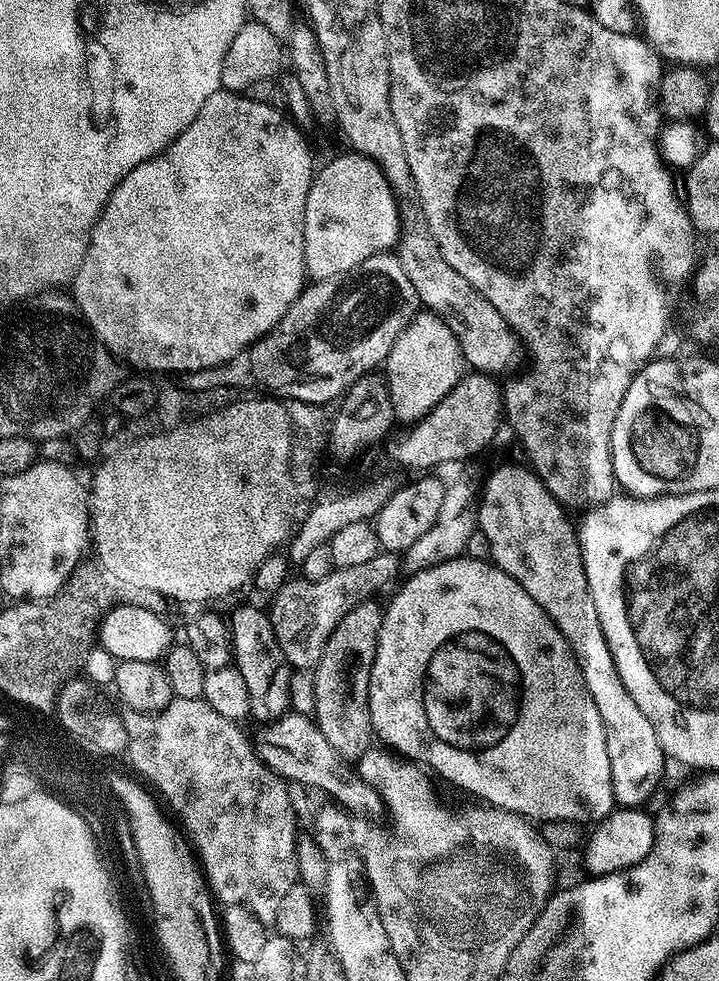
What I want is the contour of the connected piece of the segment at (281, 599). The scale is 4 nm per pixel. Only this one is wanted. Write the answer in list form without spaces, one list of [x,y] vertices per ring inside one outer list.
[[[380,550],[361,565],[333,567],[332,572],[321,580],[287,579],[279,589],[271,593],[272,608],[269,607],[267,613],[289,665],[296,670],[315,669],[338,622],[342,622],[345,614],[363,600],[380,594],[376,592],[382,591],[399,572],[402,572],[401,557],[395,552]]]

